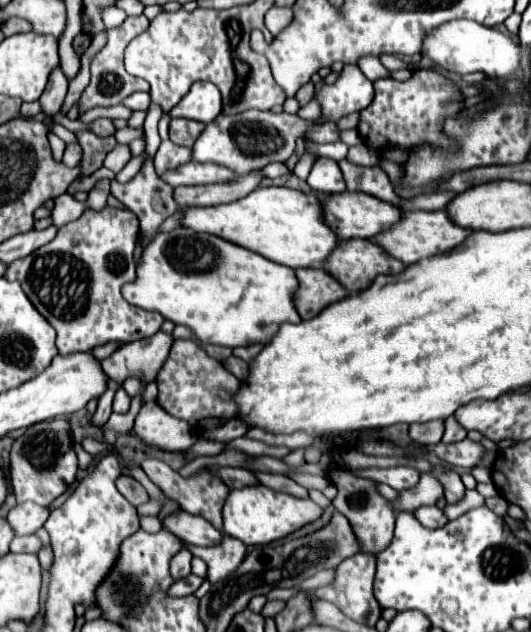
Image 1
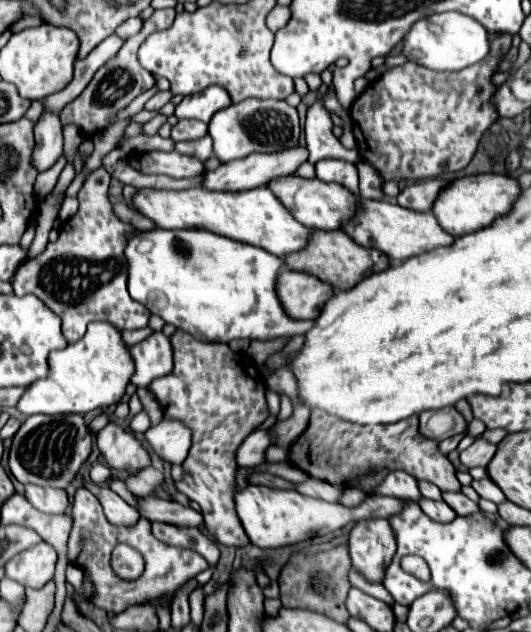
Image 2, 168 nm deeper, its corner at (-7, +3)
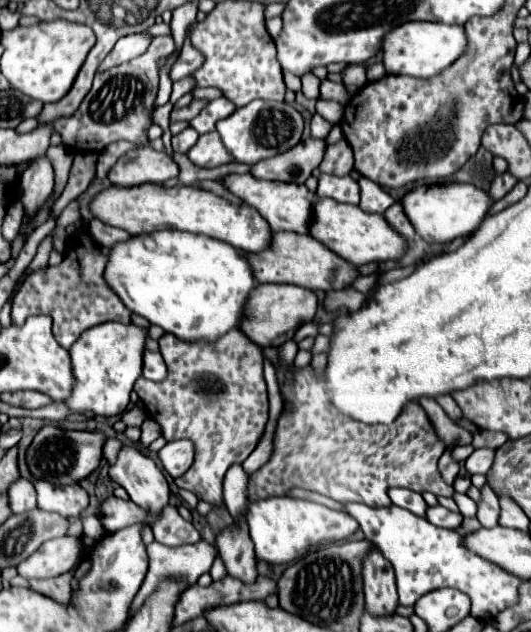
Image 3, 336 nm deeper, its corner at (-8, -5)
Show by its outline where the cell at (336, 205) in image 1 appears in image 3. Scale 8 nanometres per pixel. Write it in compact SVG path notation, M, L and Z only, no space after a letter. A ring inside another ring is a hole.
M249 173L229 175L225 177L223 183L233 195L237 195L247 205L261 211L261 215L269 221L273 231L293 231L301 235L309 233L309 225L313 221L313 211L317 205L317 195L309 191L305 185L293 185L293 183L281 183L281 181L261 181L261 179L253 179L253 175Z

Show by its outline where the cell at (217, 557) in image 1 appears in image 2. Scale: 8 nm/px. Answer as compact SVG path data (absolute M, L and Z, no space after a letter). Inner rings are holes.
M176 331L170 337L172 351L174 351L174 369L166 377L154 379L148 389L160 403L166 419L176 419L184 423L192 431L192 449L182 463L182 479L176 483L176 489L180 493L186 493L192 501L196 501L202 507L206 529L214 535L214 539L222 545L234 545L242 547L248 543L248 537L242 529L242 523L234 509L234 475L236 475L236 451L240 443L256 431L266 419L268 419L268 403L264 397L264 379L258 371L258 367L252 363L252 359L246 353L234 353L228 343L202 343L188 335L186 331Z

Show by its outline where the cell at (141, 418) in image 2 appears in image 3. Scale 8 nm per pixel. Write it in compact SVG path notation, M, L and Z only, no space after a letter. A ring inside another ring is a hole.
M147 417L145 423L141 425L141 443L143 443L143 445L149 445L149 443L155 441L159 435L161 435L161 427L159 427L151 417Z

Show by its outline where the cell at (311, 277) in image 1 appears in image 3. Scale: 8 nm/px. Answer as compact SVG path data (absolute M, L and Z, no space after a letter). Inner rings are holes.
M265 283L259 285L257 291L249 297L249 307L253 307L253 319L245 319L245 335L259 347L279 347L285 341L289 341L295 331L303 325L315 319L319 301L317 295L311 289L299 287L299 285L275 285L275 283Z

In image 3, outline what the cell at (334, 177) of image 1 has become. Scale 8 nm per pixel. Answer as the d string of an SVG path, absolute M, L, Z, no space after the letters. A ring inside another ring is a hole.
M321 173L319 175L319 187L317 187L317 195L319 197L331 197L339 203L359 203L359 185L351 175L329 175L329 173Z

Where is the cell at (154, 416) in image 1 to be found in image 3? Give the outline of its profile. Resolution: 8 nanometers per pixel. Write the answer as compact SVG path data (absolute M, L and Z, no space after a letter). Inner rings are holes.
M189 439L169 441L157 455L171 477L181 477L193 463L193 443Z

